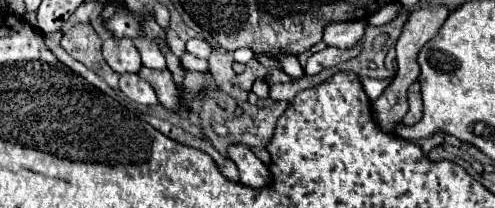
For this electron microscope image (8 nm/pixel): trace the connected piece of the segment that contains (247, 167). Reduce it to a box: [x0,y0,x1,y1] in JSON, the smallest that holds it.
[228,145,272,189]

